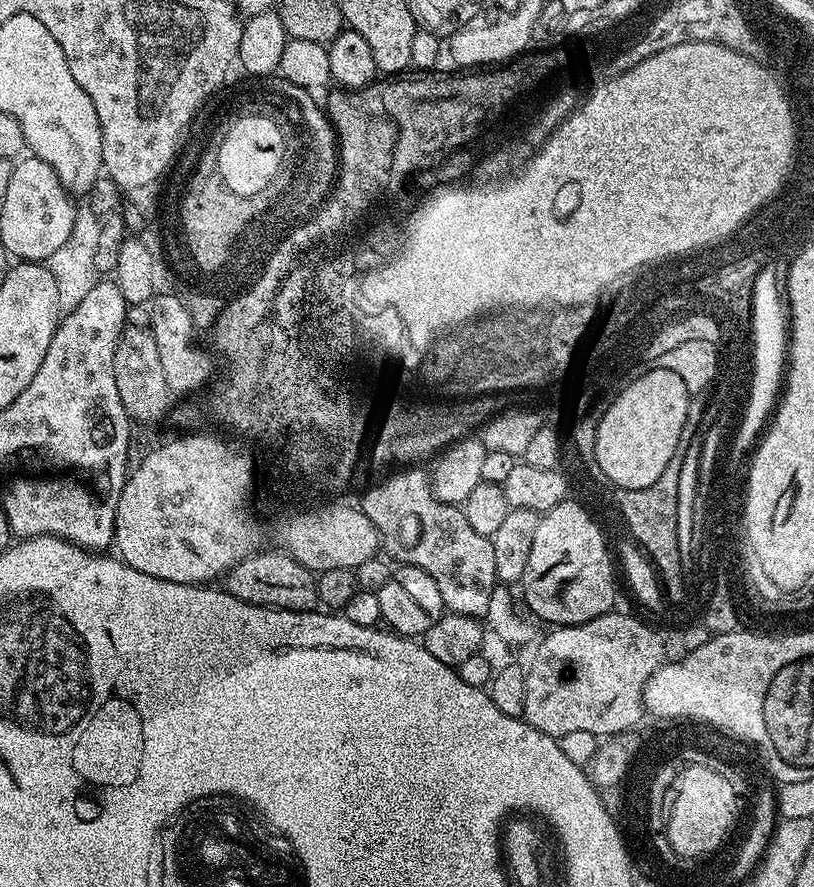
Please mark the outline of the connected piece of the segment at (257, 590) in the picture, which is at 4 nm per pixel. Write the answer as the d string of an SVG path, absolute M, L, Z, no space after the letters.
M259 552L250 554L229 571L224 578L225 589L232 596L248 605L262 605L290 610L291 612L313 611L319 603L318 584L315 573L302 566L288 553Z

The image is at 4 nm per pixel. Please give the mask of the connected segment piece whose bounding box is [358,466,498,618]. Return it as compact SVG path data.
M420 468L393 471L393 476L365 490L358 506L378 530L385 553L388 551L401 565L426 570L434 578L449 613L484 618L491 591L498 584L494 546L489 537L472 529L457 505L444 504L435 496L429 473Z

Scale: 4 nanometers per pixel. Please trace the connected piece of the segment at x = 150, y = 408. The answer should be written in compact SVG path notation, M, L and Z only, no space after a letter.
M125 327L114 352L114 382L118 382L118 398L122 398L129 421L156 424L163 416L165 419L169 415L170 393L151 327Z

